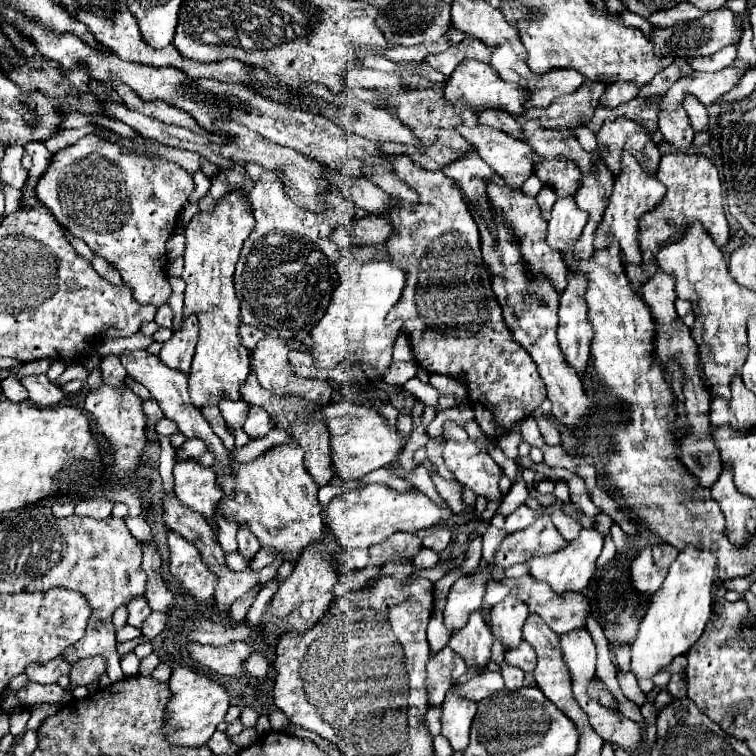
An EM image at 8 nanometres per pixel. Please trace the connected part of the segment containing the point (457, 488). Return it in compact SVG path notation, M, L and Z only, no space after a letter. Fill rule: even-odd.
M432 474L430 478L432 478L438 494L440 494L444 500L448 500L450 508L454 508L454 514L460 514L460 512L466 510L466 504L462 502L462 486L460 486L460 484L456 484L456 482L446 482L446 480L440 478L438 474Z

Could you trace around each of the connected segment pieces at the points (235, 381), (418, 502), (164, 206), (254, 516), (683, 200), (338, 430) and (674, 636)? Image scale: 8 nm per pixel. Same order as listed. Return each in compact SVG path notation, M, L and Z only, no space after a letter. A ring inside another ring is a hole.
M242 190L222 196L212 212L198 212L186 230L184 250L184 314L196 314L200 336L190 372L190 396L196 408L208 402L218 402L222 394L240 398L240 384L250 372L250 352L242 346L240 328L240 300L234 288L234 266L238 262L244 240L254 228L250 200Z
M368 484L364 488L352 488L332 498L332 502L326 506L326 520L346 550L370 548L390 538L394 532L418 532L422 528L438 526L448 518L452 518L452 510L450 508L442 510L424 492L416 488L396 492L386 484Z
M86 134L76 144L66 146L52 156L48 170L36 184L36 198L54 214L58 224L70 230L76 238L82 238L98 256L106 258L110 264L116 264L114 268L118 268L118 272L122 274L124 284L132 288L136 302L164 306L172 296L172 286L166 274L166 240L176 228L178 216L194 188L196 184L192 180L192 174L188 174L178 164L150 162L148 158L136 156L124 146L110 142L98 134Z
M280 444L260 454L256 460L250 460L238 468L234 468L231 475L217 476L217 482L222 486L222 512L236 520L238 524L248 524L250 530L256 534L262 546L276 548L284 560L298 560L302 550L316 540L322 540L322 516L320 516L320 502L316 498L318 486L314 486L312 476L304 464L304 450L302 446Z
M664 154L660 160L656 178L662 184L666 184L668 190L666 190L666 196L662 198L662 204L646 212L646 216L642 216L640 220L638 240L640 240L642 262L640 264L624 262L628 280L638 294L640 294L640 284L648 280L650 272L654 272L656 268L656 250L670 240L678 240L678 236L682 236L682 232L692 220L700 220L718 246L726 246L730 238L728 220L726 220L722 202L722 184L718 176L718 168L710 158L706 158L704 154Z
M342 400L336 404L328 404L320 412L320 418L324 418L328 424L332 464L338 468L340 476L346 482L354 482L372 470L388 466L406 448L406 436L398 430L396 424L390 424L376 408L358 406Z
M688 548L680 550L678 558L672 562L672 566L668 570L668 576L666 576L662 588L658 588L658 592L654 592L650 596L650 606L646 610L642 624L640 624L638 638L632 644L632 672L636 674L636 678L652 678L662 666L668 666L676 656L688 652L690 646L702 636L704 626L706 626L713 609L714 594L712 589L716 572L716 550L688 550Z

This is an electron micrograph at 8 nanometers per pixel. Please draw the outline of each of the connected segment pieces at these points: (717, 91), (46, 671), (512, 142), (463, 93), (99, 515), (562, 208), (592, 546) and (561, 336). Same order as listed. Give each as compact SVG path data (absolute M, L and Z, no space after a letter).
M736 58L730 66L722 68L720 72L694 72L692 76L684 76L674 82L674 86L668 90L668 94L662 98L660 108L674 110L682 104L682 98L686 92L694 94L702 104L712 104L720 96L728 94L750 70L750 62Z
M62 656L38 666L38 664L32 664L28 670L26 670L26 676L32 680L32 682L38 682L38 684L56 684L60 676L68 676L72 670L72 664L68 660L64 660Z
M456 126L454 128L466 142L470 142L474 148L476 148L476 154L486 160L486 164L504 178L506 184L514 186L514 188L520 188L528 176L534 174L534 164L538 162L538 154L528 146L524 144L522 140L518 138L512 138L508 134L504 134L502 130L494 130L494 128L488 128L488 126Z
M462 60L458 64L458 68L452 72L450 80L446 82L444 94L446 94L448 102L454 104L456 108L462 108L462 106L468 106L472 110L500 108L500 110L510 112L510 114L516 114L516 116L526 110L524 108L526 92L522 92L522 88L520 90L514 90L514 84L502 80L498 76L498 72L494 72L494 68L490 64L482 64L482 62L476 62L476 60Z
M90 498L90 500L82 500L76 506L76 514L78 516L90 516L96 520L108 518L112 512L112 502L106 498Z
M564 196L554 202L552 208L552 218L548 222L548 242L554 250L562 250L568 240L578 238L588 222L586 212L582 212L574 196Z
M584 528L580 532L578 538L570 540L562 550L554 552L554 554L546 554L546 556L538 556L534 560L528 560L528 566L530 566L530 574L536 578L536 580L542 580L546 584L550 584L556 592L566 592L566 590L576 590L576 592L582 592L592 576L594 576L594 570L596 570L596 560L602 552L602 534L594 528Z
M568 272L568 286L560 296L558 310L558 344L576 374L584 374L590 362L592 326L586 318L586 302L582 298L584 290L586 280L574 272Z

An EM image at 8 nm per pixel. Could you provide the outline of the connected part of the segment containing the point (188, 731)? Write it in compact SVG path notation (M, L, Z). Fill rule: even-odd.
M176 666L170 678L170 690L172 700L168 704L166 712L166 736L172 744L180 746L202 746L210 740L216 726L224 720L228 706L230 706L230 694L224 686L210 680L208 676L192 670L190 666Z

